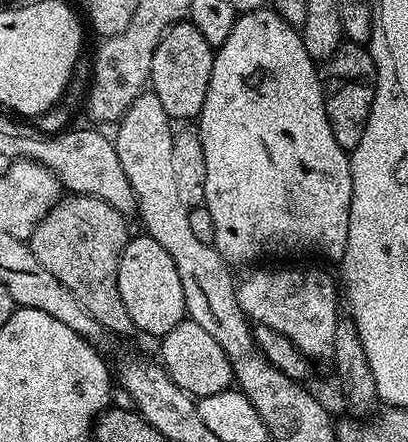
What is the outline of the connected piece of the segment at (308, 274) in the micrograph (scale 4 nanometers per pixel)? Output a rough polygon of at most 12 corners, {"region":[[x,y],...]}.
{"region":[[252,269],[250,322],[328,358],[339,289],[321,269]]}

